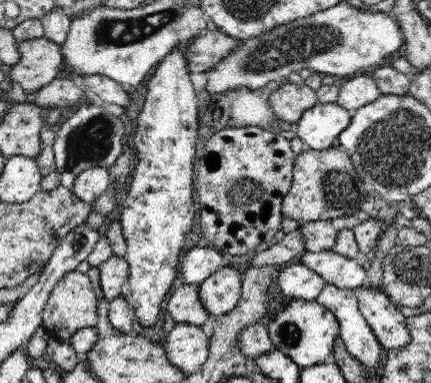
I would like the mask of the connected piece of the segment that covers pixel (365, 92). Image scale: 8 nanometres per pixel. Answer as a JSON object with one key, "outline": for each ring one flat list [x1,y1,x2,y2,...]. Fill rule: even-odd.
{"outline":[[367,73,339,80,339,90,337,104,350,112,371,105,384,96,379,85]]}

